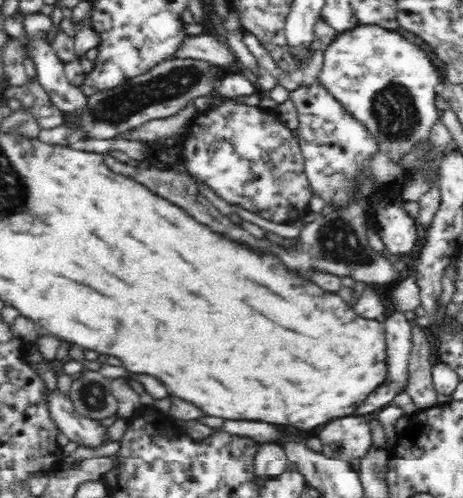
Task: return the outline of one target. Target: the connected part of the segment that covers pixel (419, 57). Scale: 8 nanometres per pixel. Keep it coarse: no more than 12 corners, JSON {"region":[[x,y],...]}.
{"region":[[358,24],[317,76],[394,159],[428,139],[440,75],[397,29]]}

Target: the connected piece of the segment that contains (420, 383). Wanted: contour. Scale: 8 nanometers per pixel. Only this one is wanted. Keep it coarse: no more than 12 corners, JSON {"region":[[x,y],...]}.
{"region":[[412,324],[413,347],[405,392],[419,409],[438,404],[432,346]]}

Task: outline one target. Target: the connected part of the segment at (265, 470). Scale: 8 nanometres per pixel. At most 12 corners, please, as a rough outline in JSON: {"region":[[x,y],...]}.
{"region":[[277,444],[259,445],[254,473],[271,478],[287,472],[292,463]]}

